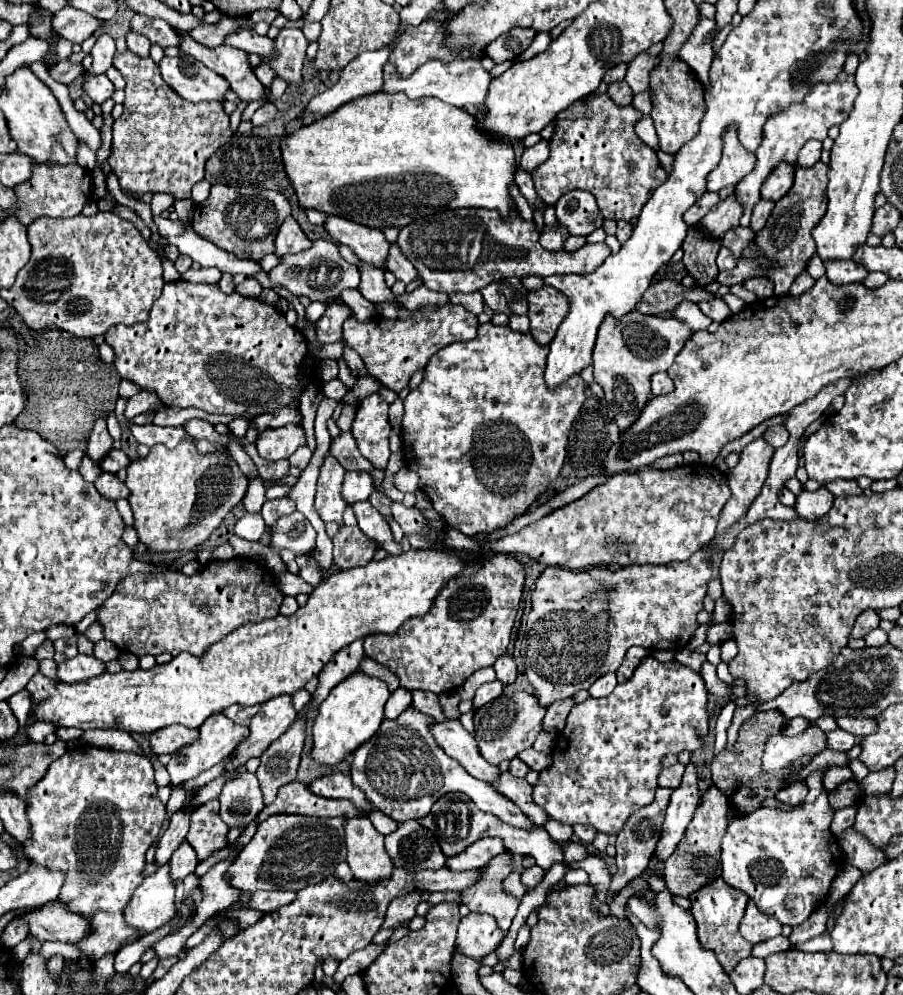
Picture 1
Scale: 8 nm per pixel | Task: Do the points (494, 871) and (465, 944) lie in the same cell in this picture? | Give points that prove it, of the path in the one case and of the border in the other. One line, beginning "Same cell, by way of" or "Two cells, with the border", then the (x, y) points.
Two cells, with the border (471, 912), (490, 914), (491, 916), (493, 916), (493, 918), (495, 918), (497, 924), (503, 930), (507, 931)

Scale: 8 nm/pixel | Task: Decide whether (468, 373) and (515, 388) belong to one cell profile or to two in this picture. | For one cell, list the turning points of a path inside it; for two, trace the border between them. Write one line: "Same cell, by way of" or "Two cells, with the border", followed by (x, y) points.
Same cell, by way of (513, 378)

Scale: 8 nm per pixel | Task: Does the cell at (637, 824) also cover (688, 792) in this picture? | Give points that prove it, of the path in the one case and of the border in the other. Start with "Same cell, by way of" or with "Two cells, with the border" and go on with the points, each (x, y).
Two cells, with the border (652, 857), (652, 855), (656, 853), (656, 845), (659, 841), (659, 838), (661, 837), (661, 828), (665, 819), (665, 814), (670, 802), (672, 791)

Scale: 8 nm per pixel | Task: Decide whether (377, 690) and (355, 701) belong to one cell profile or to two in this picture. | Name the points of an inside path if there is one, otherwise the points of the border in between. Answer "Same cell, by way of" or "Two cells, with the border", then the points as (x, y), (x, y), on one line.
Same cell, by way of (368, 702)

